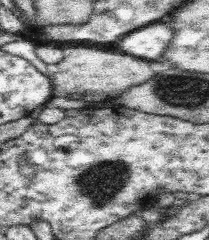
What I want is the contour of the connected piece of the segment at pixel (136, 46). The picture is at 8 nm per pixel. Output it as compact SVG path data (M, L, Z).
M151 23L125 33L115 43L119 43L119 49L127 55L135 55L135 58L147 61L159 61L165 53L165 47L169 47L169 39L173 39L173 31L167 25Z

